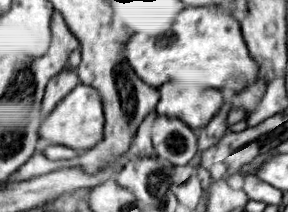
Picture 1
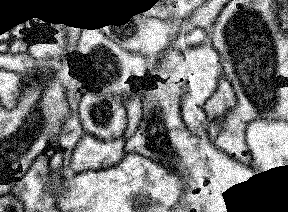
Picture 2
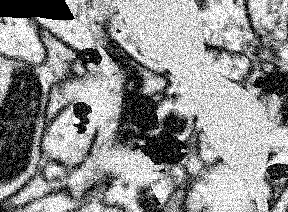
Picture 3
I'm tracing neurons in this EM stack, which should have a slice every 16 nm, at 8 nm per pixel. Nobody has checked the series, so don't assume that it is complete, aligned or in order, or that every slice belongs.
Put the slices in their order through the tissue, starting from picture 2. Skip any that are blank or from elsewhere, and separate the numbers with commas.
2, 3, 1

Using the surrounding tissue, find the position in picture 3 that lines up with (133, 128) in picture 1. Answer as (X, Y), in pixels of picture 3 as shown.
(129, 144)

